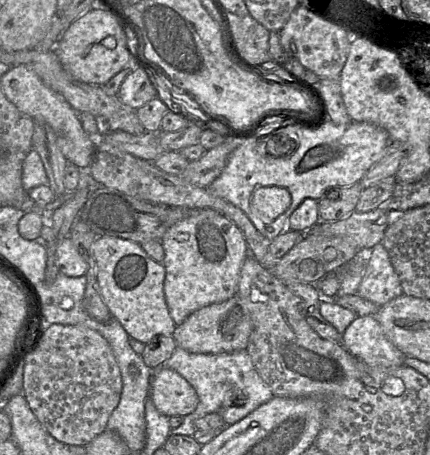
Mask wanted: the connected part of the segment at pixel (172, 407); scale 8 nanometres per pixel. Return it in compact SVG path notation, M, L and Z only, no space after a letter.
M168 368L152 371L149 397L156 409L168 417L192 413L199 401L188 381Z

